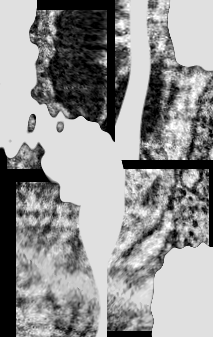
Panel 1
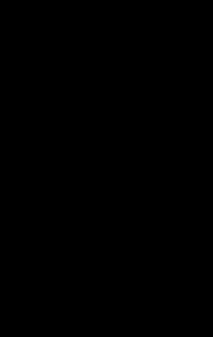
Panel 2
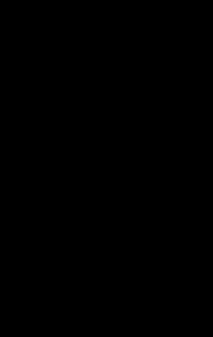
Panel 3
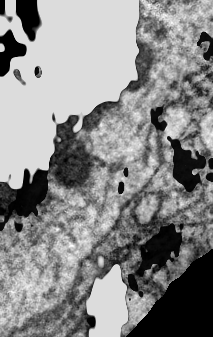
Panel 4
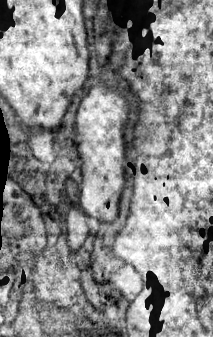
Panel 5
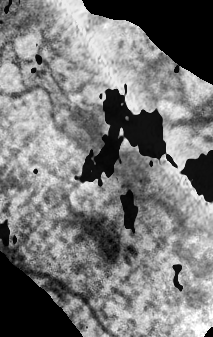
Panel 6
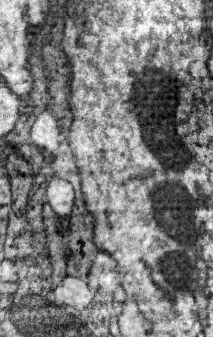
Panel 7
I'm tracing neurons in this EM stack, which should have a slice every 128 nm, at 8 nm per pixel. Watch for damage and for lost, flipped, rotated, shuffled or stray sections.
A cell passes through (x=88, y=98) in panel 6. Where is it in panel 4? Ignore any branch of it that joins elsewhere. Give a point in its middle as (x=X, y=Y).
(x=145, y=210)

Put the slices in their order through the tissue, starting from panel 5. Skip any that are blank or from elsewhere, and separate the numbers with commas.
5, 6, 7, 4, 1

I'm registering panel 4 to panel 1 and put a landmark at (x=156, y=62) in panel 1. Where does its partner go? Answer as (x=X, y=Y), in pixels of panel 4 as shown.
(x=36, y=255)

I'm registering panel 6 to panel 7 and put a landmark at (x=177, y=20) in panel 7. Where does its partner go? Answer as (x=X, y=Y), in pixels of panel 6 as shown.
(x=142, y=316)

